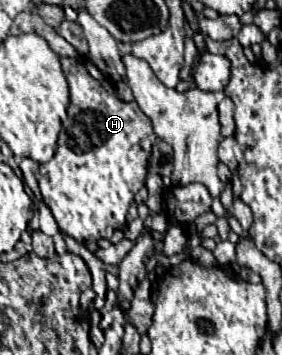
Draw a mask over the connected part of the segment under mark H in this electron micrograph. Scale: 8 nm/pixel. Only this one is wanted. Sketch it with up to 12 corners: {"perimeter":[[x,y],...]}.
{"perimeter":[[60,58],[70,130],[40,164],[78,242],[126,226],[156,141],[136,102]]}

